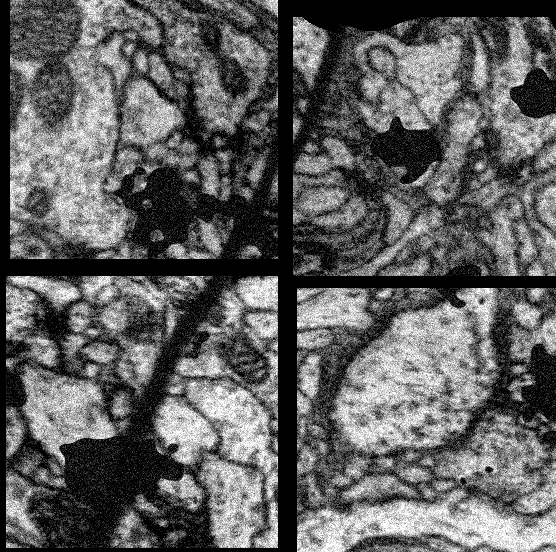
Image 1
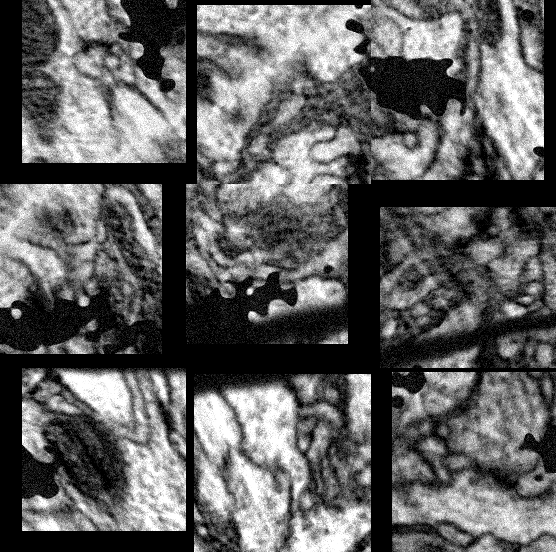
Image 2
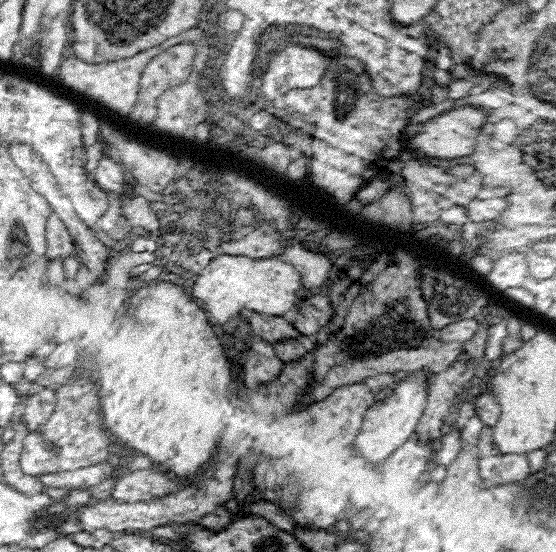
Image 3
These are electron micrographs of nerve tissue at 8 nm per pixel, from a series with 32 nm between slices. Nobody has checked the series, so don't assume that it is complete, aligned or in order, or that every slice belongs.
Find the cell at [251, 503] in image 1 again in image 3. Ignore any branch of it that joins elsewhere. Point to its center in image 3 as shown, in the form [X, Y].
[314, 485]

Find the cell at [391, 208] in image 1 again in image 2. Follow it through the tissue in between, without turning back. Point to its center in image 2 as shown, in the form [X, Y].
[399, 250]

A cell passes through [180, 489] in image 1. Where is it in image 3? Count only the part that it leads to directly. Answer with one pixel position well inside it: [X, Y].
[401, 472]

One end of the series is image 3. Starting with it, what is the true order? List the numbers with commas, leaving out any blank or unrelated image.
3, 2, 1

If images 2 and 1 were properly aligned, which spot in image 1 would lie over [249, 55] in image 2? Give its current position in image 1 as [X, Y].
[256, 14]

